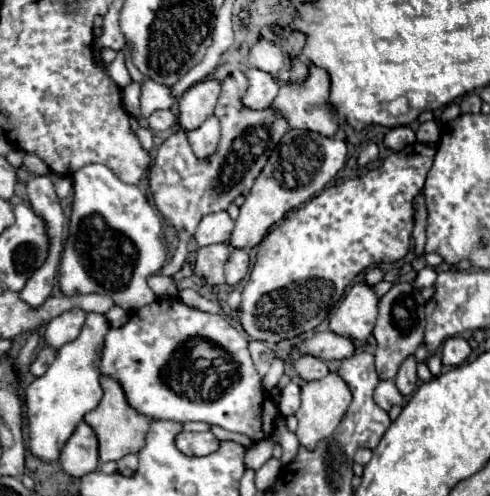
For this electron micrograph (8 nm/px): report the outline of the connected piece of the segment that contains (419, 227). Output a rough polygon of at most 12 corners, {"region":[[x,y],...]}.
{"region":[[416,198],[414,252],[420,258],[426,244],[426,206]]}

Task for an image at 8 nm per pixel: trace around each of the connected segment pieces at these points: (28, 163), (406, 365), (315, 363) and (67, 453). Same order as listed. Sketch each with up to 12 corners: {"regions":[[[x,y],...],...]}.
{"regions":[[[24,152],[22,166],[32,174],[48,174],[46,164]],[[406,358],[396,374],[394,384],[402,396],[418,388],[416,360]],[[300,356],[294,362],[298,376],[308,382],[330,372],[322,360]],[[80,422],[60,450],[60,468],[82,478],[98,468],[98,440]]]}

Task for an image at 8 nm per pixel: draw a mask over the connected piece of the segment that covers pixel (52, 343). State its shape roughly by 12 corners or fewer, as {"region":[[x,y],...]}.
{"region":[[66,310],[44,332],[46,346],[58,350],[80,334],[86,312]]}

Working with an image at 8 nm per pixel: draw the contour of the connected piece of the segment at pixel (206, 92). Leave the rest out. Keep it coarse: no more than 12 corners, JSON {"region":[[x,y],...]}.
{"region":[[202,80],[178,100],[178,128],[200,128],[214,114],[220,82]]}

